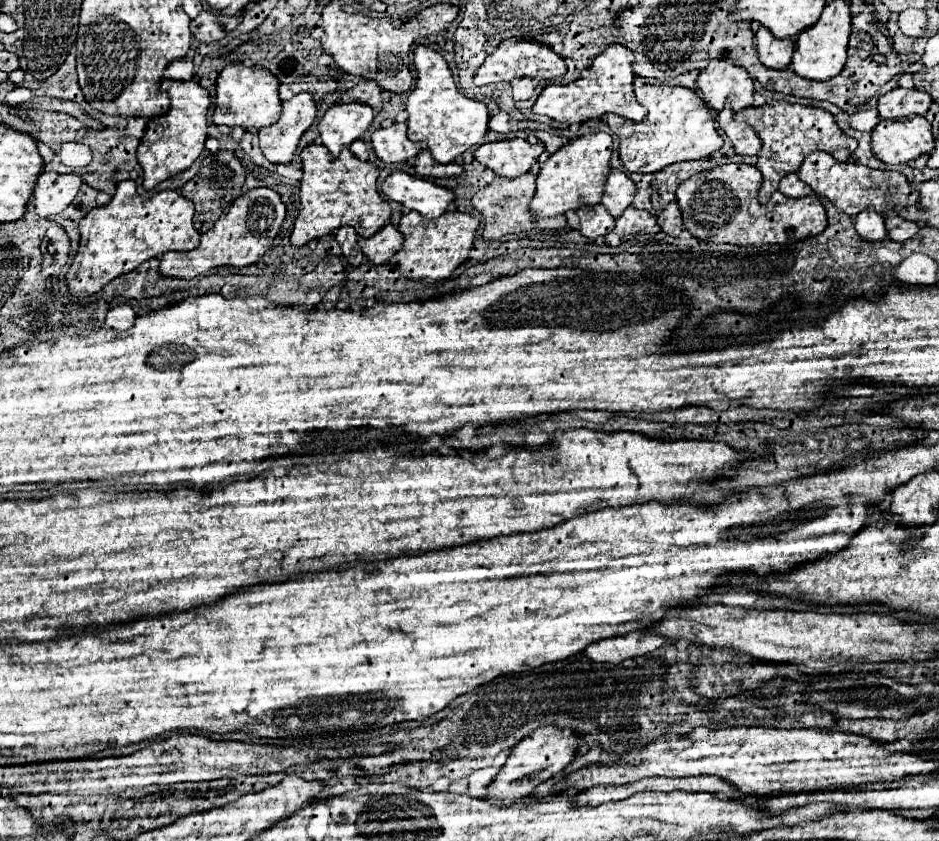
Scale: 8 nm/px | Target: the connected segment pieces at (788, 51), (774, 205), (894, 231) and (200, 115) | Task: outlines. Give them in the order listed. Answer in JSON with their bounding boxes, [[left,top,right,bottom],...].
[[755,27,795,69],[677,163,827,245],[887,215,919,243],[139,81,211,189]]

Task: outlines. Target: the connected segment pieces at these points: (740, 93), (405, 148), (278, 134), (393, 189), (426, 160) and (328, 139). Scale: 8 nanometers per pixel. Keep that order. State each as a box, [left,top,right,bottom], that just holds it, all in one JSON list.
[[695,59,753,111],[371,123,423,163],[259,93,315,163],[383,171,455,217],[415,149,463,177],[319,103,373,157]]

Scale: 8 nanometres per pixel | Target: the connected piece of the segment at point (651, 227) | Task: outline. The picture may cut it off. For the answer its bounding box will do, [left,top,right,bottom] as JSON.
[605,207,659,245]

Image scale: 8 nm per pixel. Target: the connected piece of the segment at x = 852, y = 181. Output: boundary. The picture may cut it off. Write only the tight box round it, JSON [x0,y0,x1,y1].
[799,151,917,217]

